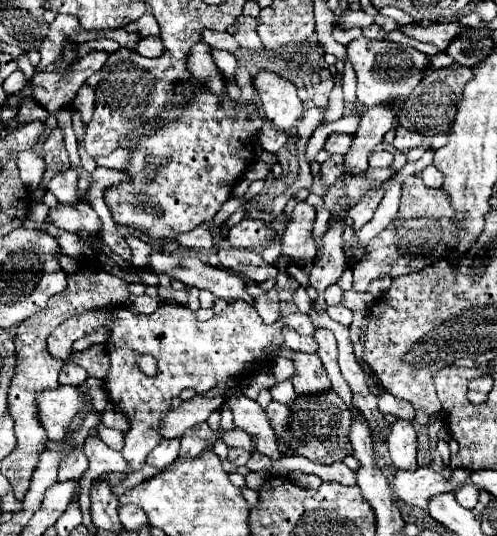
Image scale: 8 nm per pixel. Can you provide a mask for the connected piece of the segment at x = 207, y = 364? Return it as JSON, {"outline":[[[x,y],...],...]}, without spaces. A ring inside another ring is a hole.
{"outline":[[[237,299],[227,305],[227,309],[209,321],[197,321],[195,313],[183,305],[163,303],[151,315],[135,315],[127,307],[115,309],[97,309],[85,311],[81,315],[73,315],[61,325],[53,329],[47,339],[47,349],[57,359],[71,357],[71,345],[87,333],[97,331],[99,327],[109,329],[109,339],[105,341],[107,355],[111,359],[111,369],[105,379],[105,389],[109,391],[111,401],[131,423],[131,431],[125,435],[123,457],[129,463],[127,473],[109,473],[109,485],[119,485],[125,475],[141,469],[145,465],[147,453],[161,441],[159,425],[163,415],[171,409],[171,401],[179,397],[183,389],[195,389],[195,393],[207,393],[209,389],[237,377],[245,377],[247,373],[259,373],[269,367],[269,357],[265,355],[267,347],[281,347],[283,335],[281,329],[289,327],[301,335],[313,335],[315,327],[311,319],[303,313],[283,315],[273,325],[265,325],[255,311],[243,299]],[[149,353],[159,361],[159,371],[155,377],[145,377],[135,359],[137,355]]]}

